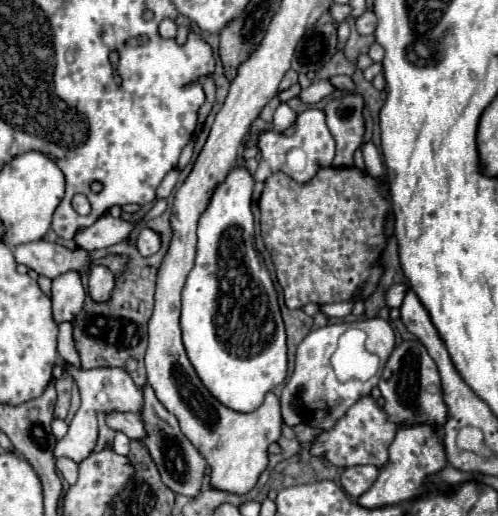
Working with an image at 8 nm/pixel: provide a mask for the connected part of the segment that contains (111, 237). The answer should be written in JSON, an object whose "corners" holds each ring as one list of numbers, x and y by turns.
{"corners":[[111,213,101,215,93,225,79,229,73,237,73,241,77,243,79,249,85,251,93,251,93,249,105,249,109,245,127,241,129,233,133,231,135,225,131,225,129,221,123,219,115,219,111,217]]}

